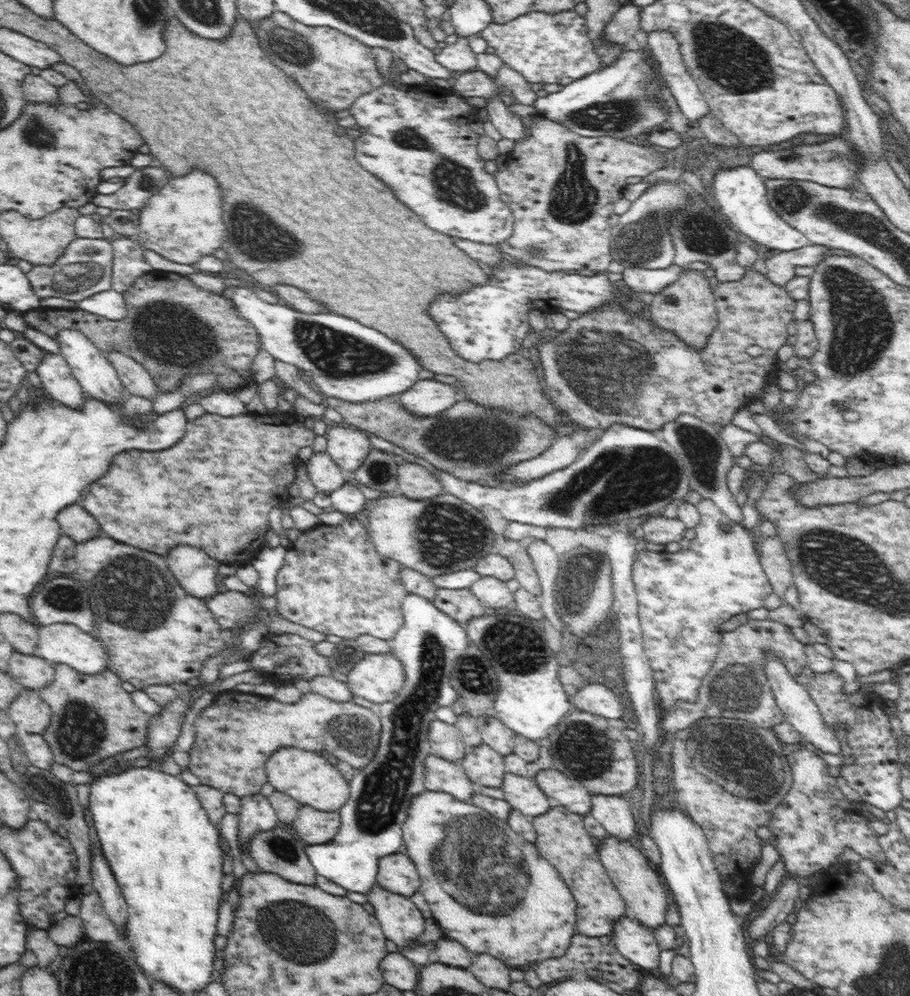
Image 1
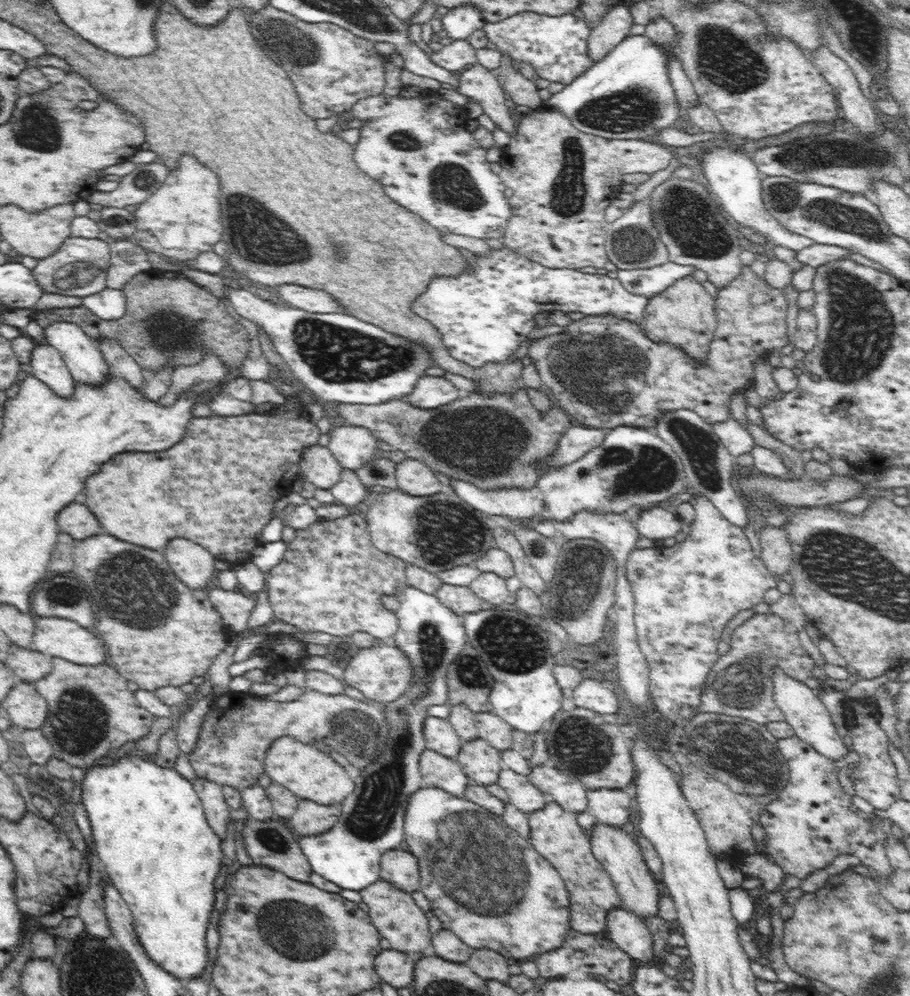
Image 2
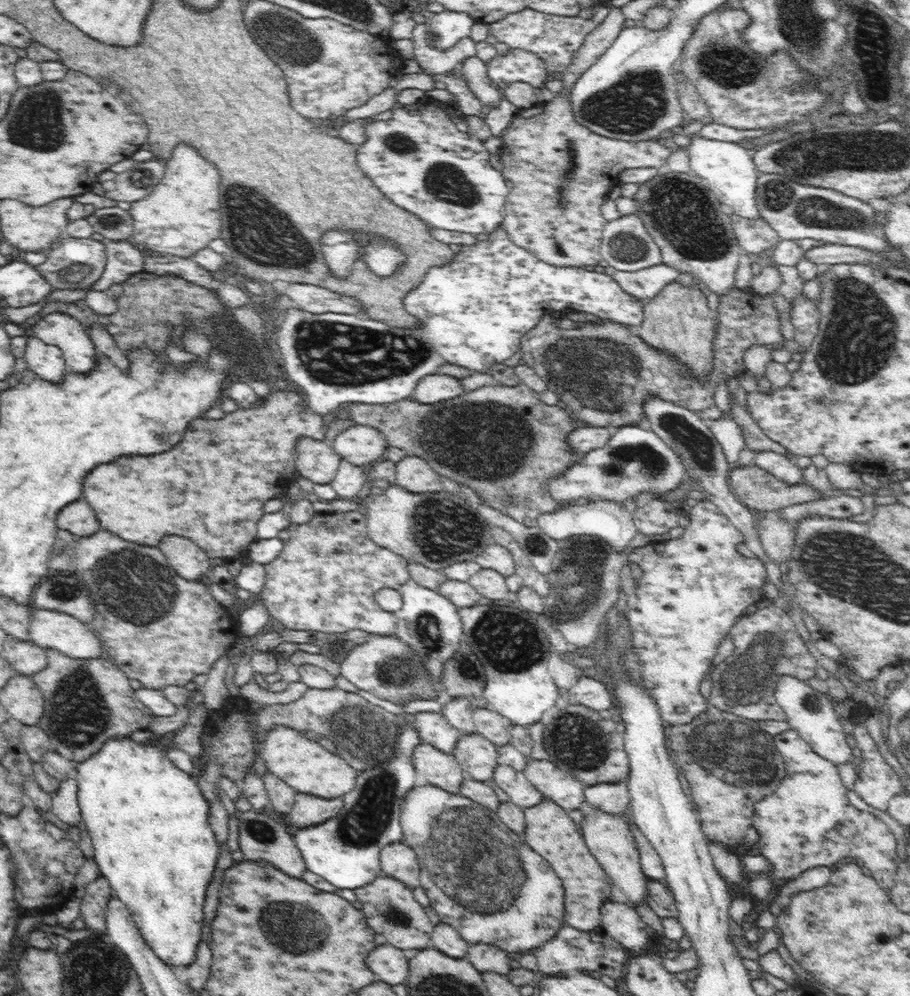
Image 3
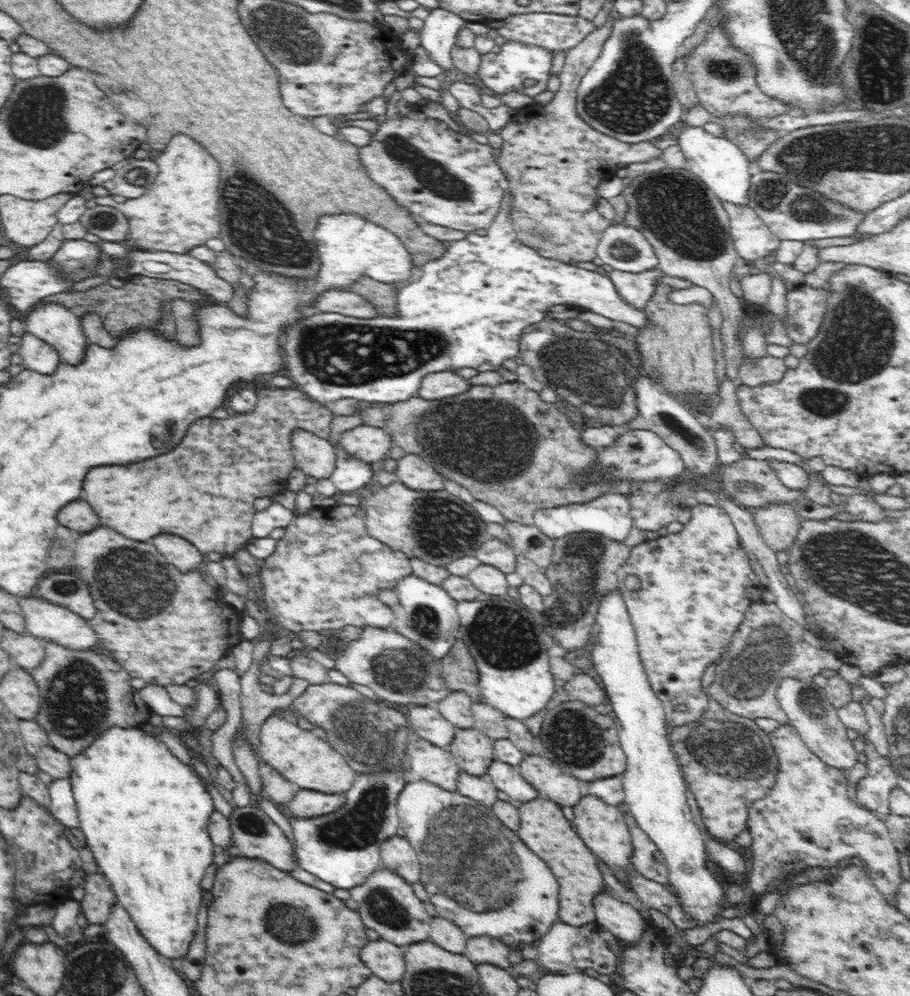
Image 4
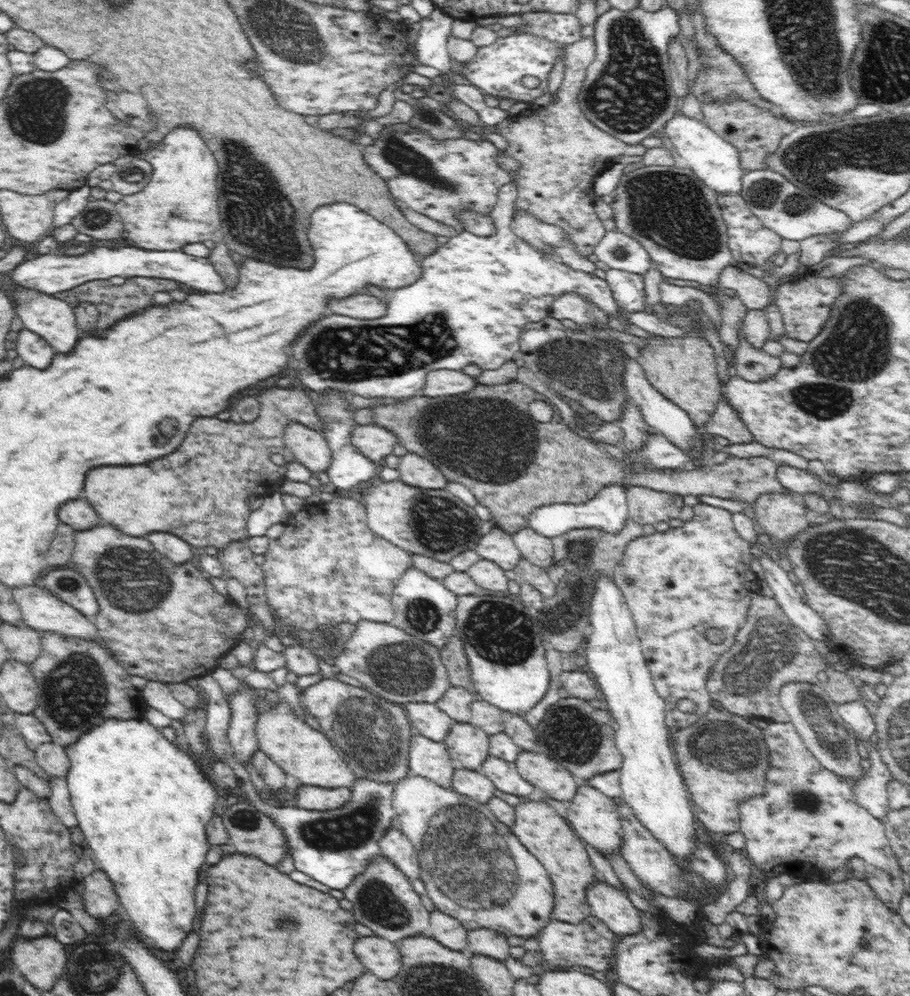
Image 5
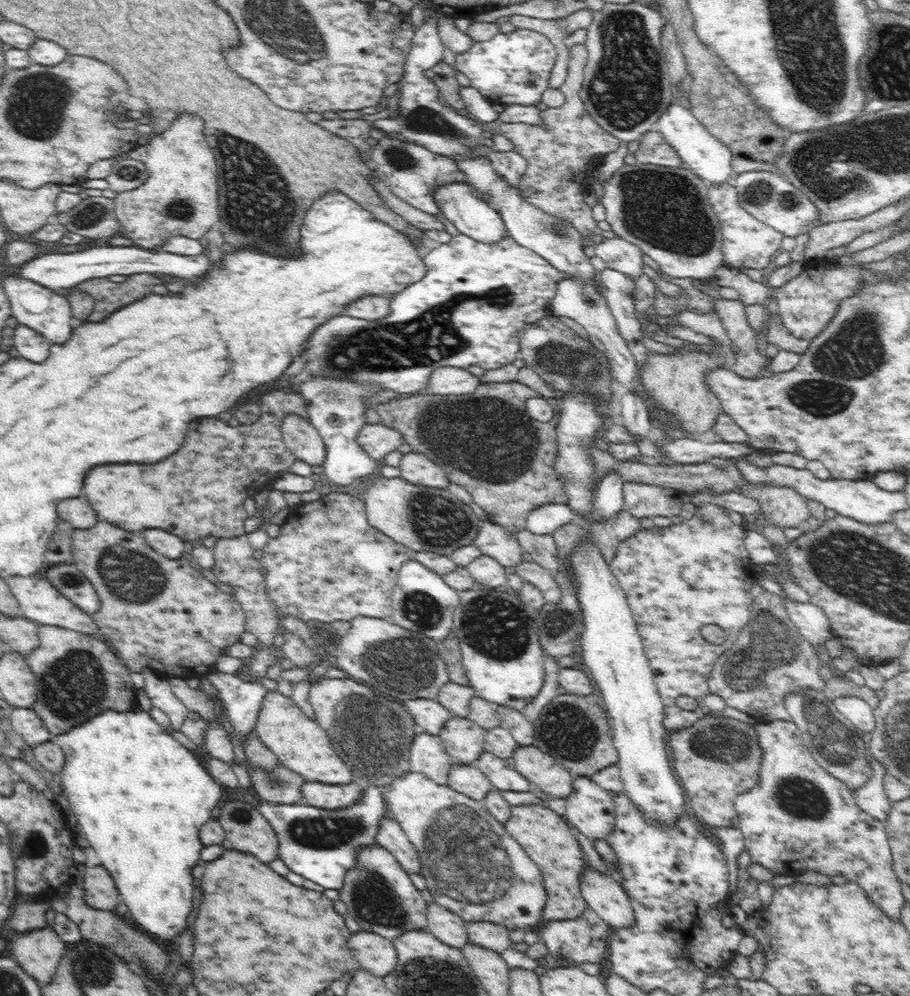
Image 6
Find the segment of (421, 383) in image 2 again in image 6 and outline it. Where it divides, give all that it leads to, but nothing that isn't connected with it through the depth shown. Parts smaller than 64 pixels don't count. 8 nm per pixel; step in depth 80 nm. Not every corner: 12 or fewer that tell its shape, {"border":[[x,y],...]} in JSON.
{"border":[[444,366],[432,372],[422,394],[473,394],[479,378],[468,369]]}

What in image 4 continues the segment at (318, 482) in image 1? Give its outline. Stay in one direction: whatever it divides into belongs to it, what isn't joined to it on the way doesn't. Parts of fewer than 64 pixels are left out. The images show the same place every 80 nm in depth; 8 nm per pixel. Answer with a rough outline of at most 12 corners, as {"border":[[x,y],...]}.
{"border":[[304,430],[292,434],[296,466],[329,478],[336,466],[332,439]]}

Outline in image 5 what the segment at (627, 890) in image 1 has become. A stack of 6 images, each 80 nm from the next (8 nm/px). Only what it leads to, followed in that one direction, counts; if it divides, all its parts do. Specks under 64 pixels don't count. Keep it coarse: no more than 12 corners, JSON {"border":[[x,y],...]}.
{"border":[[579,781],[567,823],[604,857],[624,829],[613,798]]}

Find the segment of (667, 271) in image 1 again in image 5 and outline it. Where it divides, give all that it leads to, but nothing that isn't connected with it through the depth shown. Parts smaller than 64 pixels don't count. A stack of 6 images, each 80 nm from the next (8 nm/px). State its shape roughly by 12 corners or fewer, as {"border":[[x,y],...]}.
{"border":[[606,270],[605,281],[619,308],[628,312],[648,310],[642,274]]}

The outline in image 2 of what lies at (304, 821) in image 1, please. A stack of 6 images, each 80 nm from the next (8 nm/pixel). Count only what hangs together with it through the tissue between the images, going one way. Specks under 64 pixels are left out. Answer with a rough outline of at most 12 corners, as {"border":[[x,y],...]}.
{"border":[[299,799],[287,820],[296,836],[318,836],[339,822],[341,804]]}

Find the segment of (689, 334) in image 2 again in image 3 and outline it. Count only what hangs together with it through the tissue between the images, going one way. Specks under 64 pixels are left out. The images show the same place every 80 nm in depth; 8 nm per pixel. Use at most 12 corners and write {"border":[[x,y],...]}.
{"border":[[675,280],[632,331],[708,382],[716,320],[701,286]]}

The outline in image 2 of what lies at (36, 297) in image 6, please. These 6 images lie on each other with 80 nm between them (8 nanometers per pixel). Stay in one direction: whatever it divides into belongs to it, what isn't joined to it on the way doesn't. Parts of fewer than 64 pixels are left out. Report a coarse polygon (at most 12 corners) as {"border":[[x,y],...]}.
{"border":[[76,323],[44,330],[76,383],[102,386],[110,367]]}

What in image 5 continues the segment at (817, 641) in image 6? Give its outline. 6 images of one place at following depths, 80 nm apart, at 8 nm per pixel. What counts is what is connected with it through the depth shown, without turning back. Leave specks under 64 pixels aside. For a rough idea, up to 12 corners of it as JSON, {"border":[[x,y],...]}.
{"border":[[768,555],[759,562],[789,622],[809,639],[830,628],[802,601],[793,575]]}

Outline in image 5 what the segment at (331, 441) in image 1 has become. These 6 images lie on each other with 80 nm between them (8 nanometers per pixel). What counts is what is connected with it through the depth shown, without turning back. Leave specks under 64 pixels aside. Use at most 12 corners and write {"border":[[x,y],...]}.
{"border":[[359,425],[350,441],[378,463],[392,454],[397,438],[385,427]]}

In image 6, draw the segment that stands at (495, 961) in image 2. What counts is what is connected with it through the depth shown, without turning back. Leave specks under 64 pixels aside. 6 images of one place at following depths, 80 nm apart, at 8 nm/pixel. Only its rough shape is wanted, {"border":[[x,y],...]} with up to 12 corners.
{"border":[[486,921],[467,922],[470,943],[499,955],[512,944],[509,930]]}

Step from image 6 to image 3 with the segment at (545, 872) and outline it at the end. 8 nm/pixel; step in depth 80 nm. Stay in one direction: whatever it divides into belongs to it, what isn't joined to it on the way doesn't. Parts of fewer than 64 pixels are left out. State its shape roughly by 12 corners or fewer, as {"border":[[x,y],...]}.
{"border":[[523,810],[525,844],[564,889],[565,924],[600,928],[610,878],[568,812]]}

